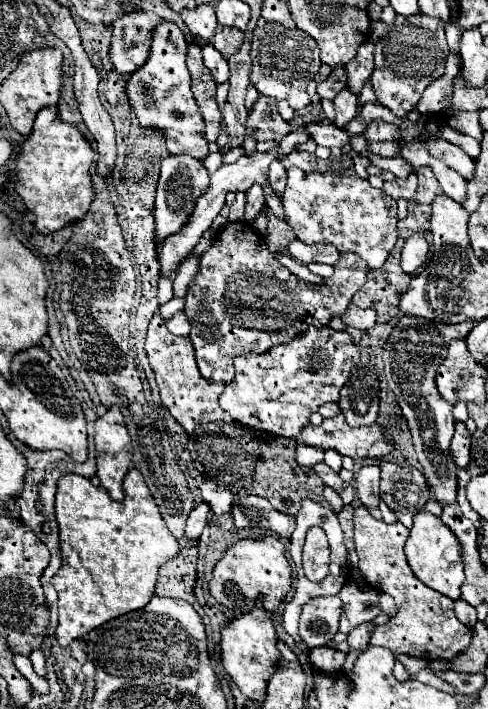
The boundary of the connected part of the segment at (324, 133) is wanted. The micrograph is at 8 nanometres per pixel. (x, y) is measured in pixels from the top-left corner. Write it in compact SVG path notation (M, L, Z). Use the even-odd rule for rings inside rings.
M330 119L310 121L310 123L306 123L306 131L316 141L316 145L322 145L328 149L348 145L348 133L344 129L338 129Z

